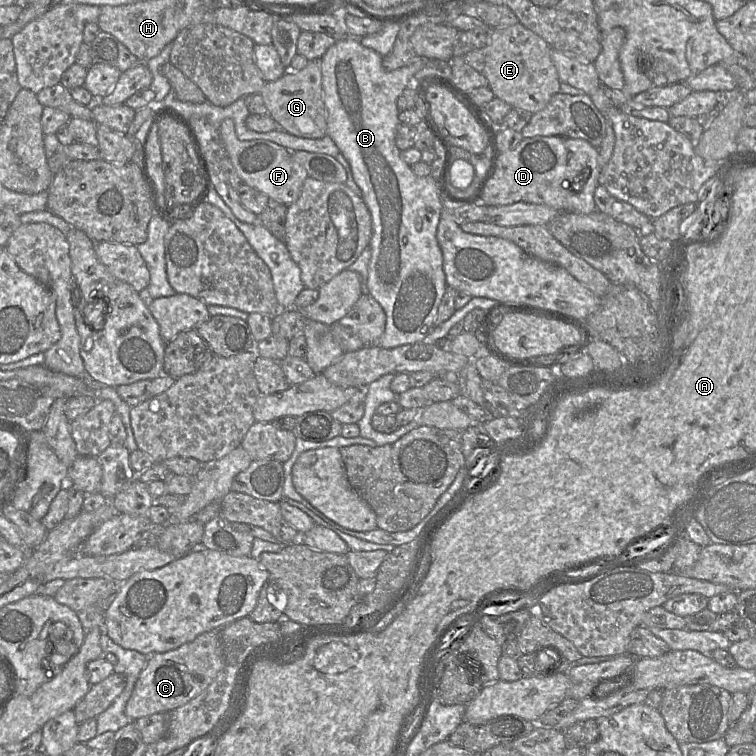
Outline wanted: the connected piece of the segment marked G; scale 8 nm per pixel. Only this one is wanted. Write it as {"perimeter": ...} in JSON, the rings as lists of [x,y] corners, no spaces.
{"perimeter":[[[321,59],[311,60],[300,71],[291,71],[286,68],[286,73],[276,81],[266,82],[260,91],[268,114],[279,124],[285,132],[301,138],[317,139],[327,135],[326,107],[322,90]]]}

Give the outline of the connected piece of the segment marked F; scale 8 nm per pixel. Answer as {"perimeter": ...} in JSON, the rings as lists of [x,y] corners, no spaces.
{"perimeter":[[[231,118],[222,121],[219,134],[226,154],[244,184],[286,206],[298,200],[308,175],[305,168],[294,160],[288,149],[263,139],[240,141],[236,136],[235,124]]]}

